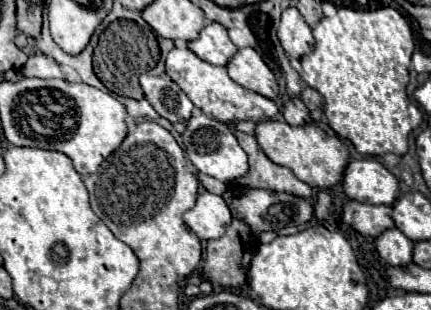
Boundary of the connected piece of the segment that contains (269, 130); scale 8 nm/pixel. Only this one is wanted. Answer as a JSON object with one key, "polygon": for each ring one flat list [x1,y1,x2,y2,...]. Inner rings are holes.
{"polygon":[[263,121,255,129,257,143,265,155,283,167,289,167,297,179,311,187,329,189,343,179,343,171,349,163,349,149,337,135,327,135,319,125,309,123,305,127,291,127,285,121]]}

